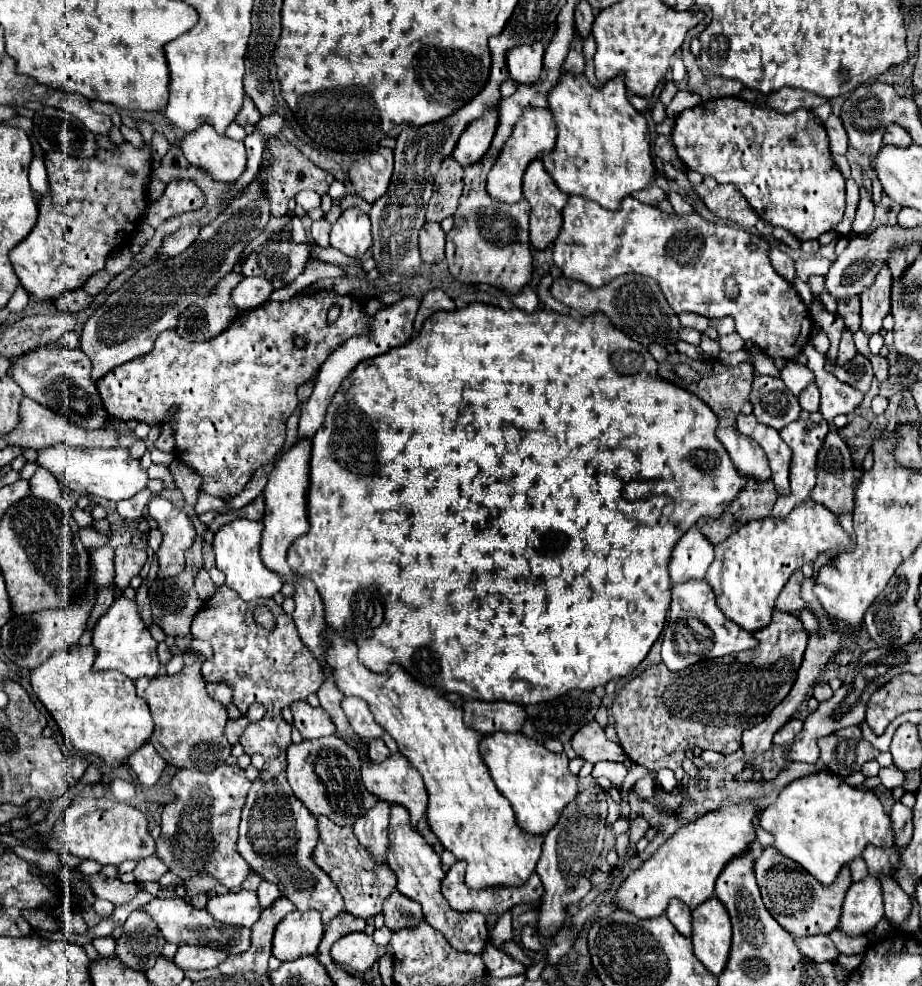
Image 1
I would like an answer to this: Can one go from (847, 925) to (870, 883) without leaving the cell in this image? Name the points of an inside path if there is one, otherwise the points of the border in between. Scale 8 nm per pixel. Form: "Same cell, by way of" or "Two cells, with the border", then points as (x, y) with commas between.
Same cell, by way of (870, 919), (866, 910)

